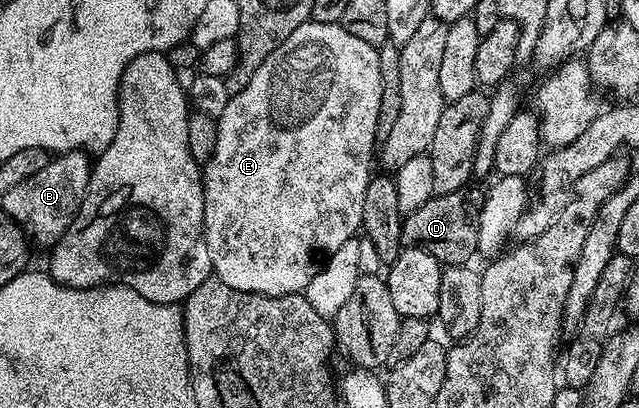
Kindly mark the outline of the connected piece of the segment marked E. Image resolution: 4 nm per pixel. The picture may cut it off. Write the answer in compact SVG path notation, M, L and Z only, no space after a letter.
M303 22L285 42L280 43L266 60L262 60L258 72L250 79L250 84L242 88L242 92L231 95L222 108L220 117L216 119L218 128L218 144L214 144L214 156L203 163L204 175L204 235L210 248L212 273L221 282L230 284L230 288L265 294L273 298L283 294L298 294L308 287L310 280L319 272L328 255L338 252L346 240L357 237L362 230L362 203L366 197L366 184L371 180L374 159L378 154L375 132L378 123L378 108L382 97L382 77L379 72L379 49L366 44L366 40L358 40L358 36L350 36L343 24L335 22Z

